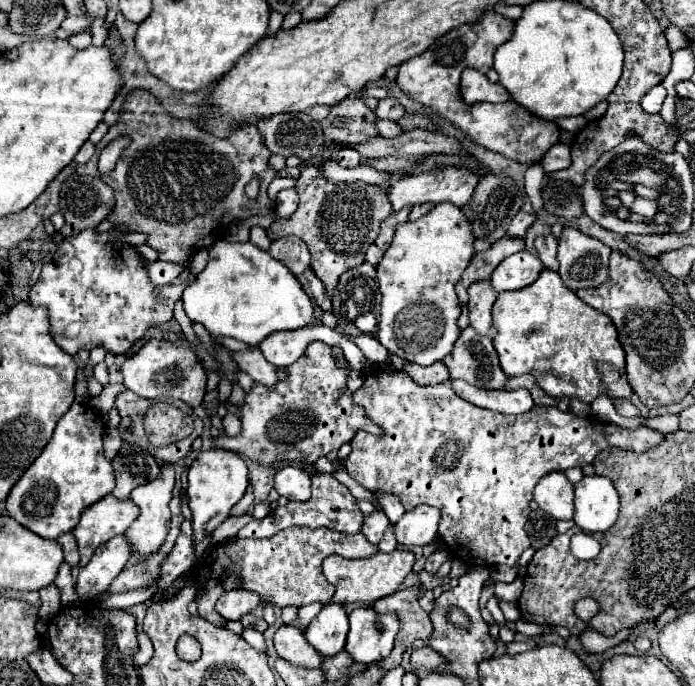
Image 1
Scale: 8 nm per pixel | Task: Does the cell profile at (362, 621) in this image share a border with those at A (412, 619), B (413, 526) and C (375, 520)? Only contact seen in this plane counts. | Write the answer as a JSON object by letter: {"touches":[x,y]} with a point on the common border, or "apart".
{"A":{"touches":[388,613]},"B":"apart","C":"apart"}

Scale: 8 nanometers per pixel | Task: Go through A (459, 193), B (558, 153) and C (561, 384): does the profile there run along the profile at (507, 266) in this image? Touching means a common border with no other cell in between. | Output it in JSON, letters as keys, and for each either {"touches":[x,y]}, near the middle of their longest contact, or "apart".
{"A":"apart","B":"apart","C":{"touches":[522,287]}}

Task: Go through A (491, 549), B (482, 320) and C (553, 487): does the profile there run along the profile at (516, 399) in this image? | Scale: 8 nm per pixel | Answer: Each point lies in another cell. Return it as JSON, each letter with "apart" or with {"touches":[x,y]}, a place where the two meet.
{"A":{"touches":[484,407]},"B":"apart","C":"apart"}

